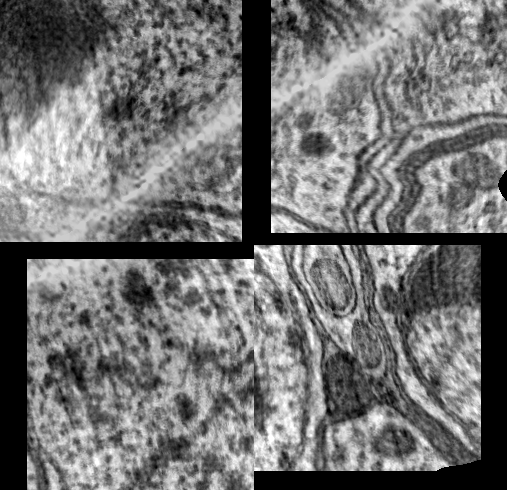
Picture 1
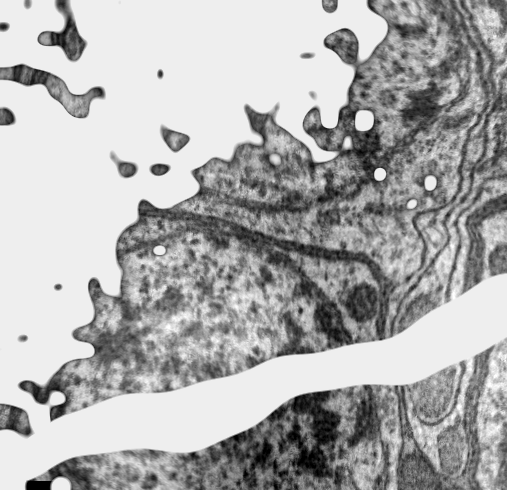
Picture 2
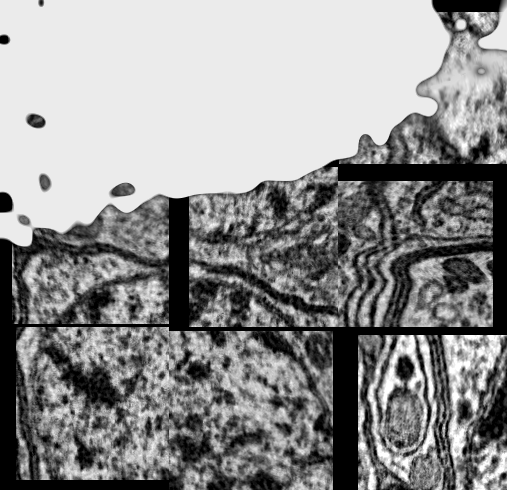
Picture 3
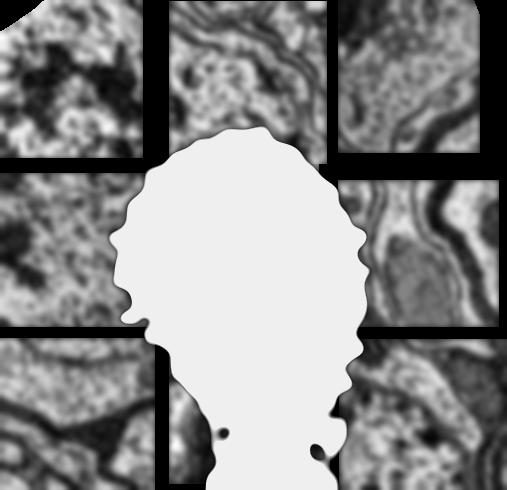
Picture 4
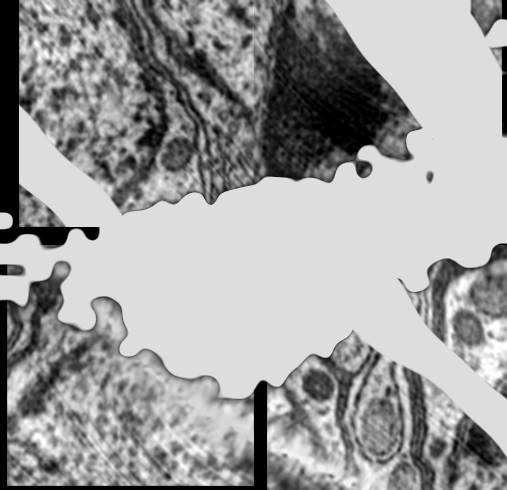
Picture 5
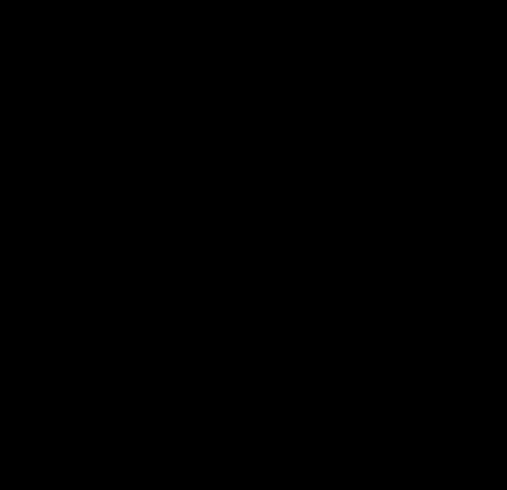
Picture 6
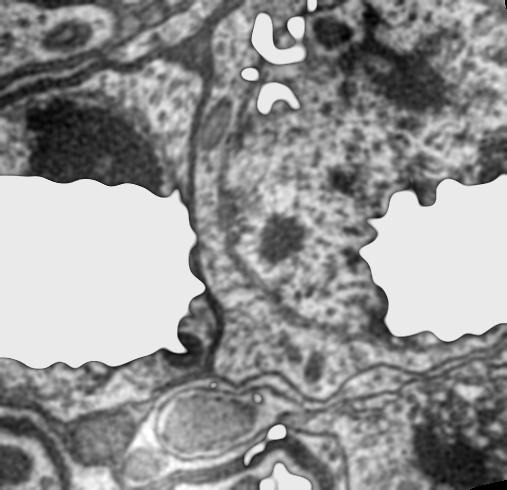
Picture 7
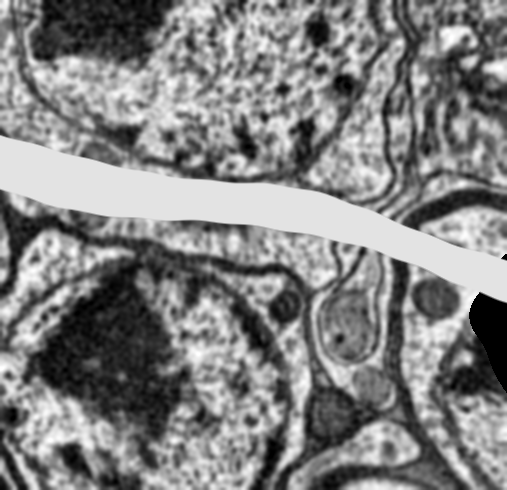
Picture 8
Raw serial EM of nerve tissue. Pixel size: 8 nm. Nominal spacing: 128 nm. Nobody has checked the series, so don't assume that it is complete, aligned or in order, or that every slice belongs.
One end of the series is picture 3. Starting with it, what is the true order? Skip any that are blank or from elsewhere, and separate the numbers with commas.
3, 1, 5, 2, 8, 7, 4

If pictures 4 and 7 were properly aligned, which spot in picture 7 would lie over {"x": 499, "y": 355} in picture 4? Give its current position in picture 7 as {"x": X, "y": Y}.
{"x": 132, "y": 470}

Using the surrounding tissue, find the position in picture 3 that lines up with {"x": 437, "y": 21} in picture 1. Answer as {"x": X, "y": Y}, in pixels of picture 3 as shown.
{"x": 475, "y": 151}

